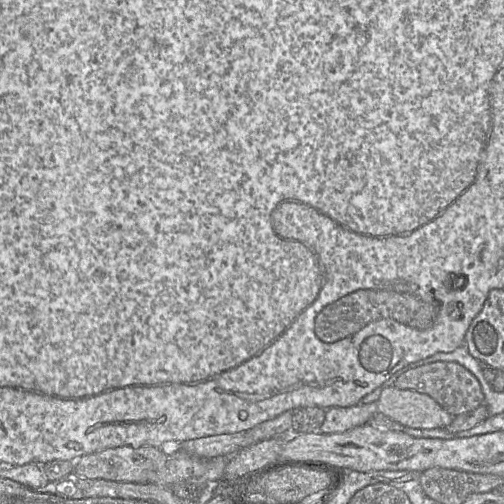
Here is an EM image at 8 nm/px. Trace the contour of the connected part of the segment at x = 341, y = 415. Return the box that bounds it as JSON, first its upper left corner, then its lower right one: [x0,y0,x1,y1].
[320,403,377,434]

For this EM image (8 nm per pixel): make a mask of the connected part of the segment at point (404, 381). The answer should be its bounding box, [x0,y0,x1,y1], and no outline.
[394,362,484,417]

